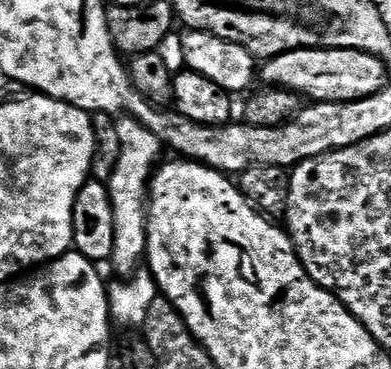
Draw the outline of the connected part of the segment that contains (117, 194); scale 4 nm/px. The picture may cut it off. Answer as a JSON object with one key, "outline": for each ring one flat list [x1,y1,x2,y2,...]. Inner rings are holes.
{"outline":[[122,117,117,120,117,124,120,151,114,172,108,180,114,226,114,244,109,262,114,263,115,269,122,274,119,276,129,277,139,270,140,262,146,253,146,204,150,181,156,164,163,158,161,155,162,151,164,152,164,145,139,119]]}

